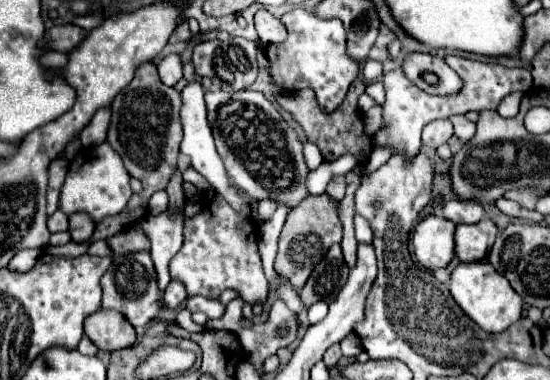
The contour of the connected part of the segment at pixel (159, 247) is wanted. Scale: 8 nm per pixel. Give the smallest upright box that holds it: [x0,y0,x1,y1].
[142,214,182,290]

